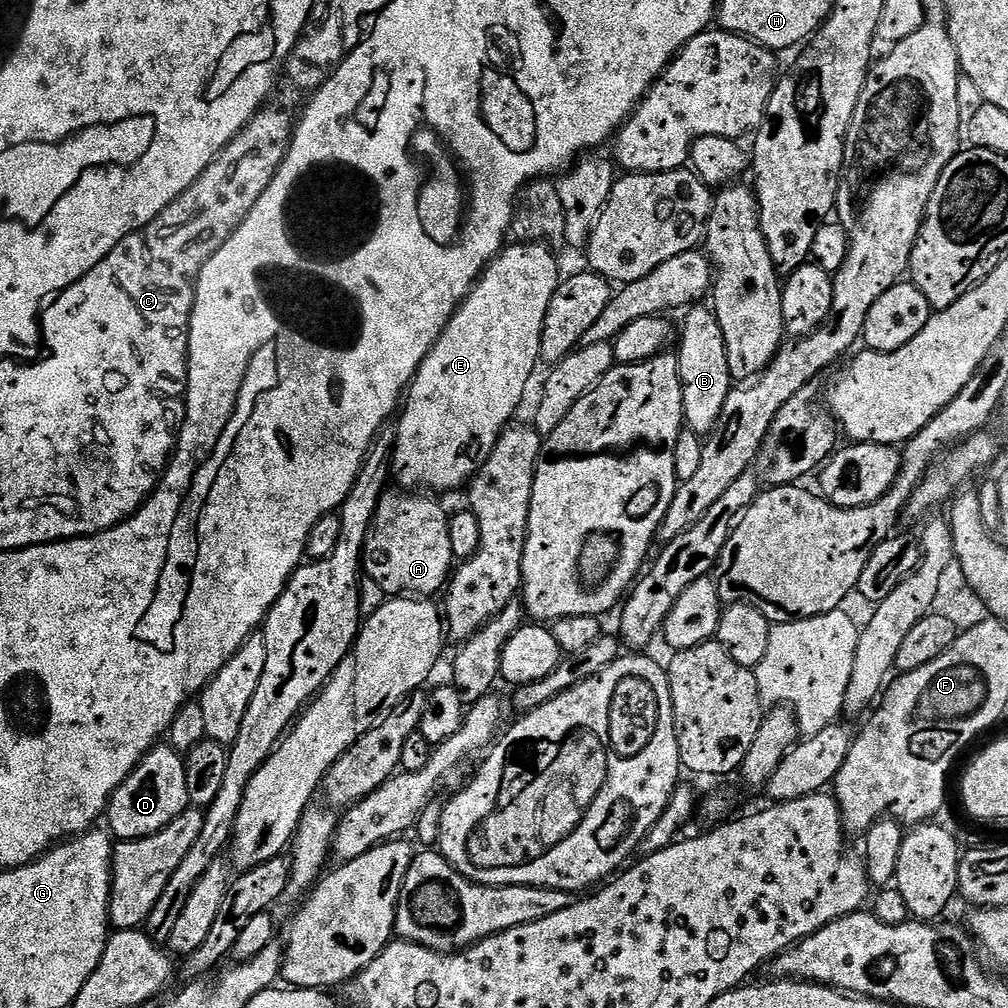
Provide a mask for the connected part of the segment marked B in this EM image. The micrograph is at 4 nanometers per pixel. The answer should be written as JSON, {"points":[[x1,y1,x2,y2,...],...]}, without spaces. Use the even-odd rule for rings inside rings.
{"points":[[699,304,689,307,684,315,682,330,678,332,680,346,676,350,676,360,682,382,685,425,696,435,706,436,715,428,734,381,726,358,725,335,722,334,715,313]]}

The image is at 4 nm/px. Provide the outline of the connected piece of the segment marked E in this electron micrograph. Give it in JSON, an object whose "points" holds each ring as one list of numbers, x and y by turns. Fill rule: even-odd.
{"points":[[512,242,501,251,499,256,495,256,488,263,487,268,480,274,480,279,472,285,465,300,456,309,455,314,450,318,450,322,442,330,438,342,430,350,430,354,422,362,422,366,416,371,416,376,406,389,406,399,402,404,402,411,399,413,400,424,395,425,396,445,392,451,392,476,401,489,404,490,431,490,436,492,452,492,455,488,463,489,471,481,478,469,490,458,498,438,503,434,504,429,513,423,512,415,520,408,520,403,524,400,524,391,528,388,528,383,532,380,532,371,536,364,541,363,540,343,542,342,542,330,544,329,544,319,546,310,550,306,550,298,554,290,559,286,562,279,560,264,556,261,556,256,551,247,545,244,530,244,527,242]]}

